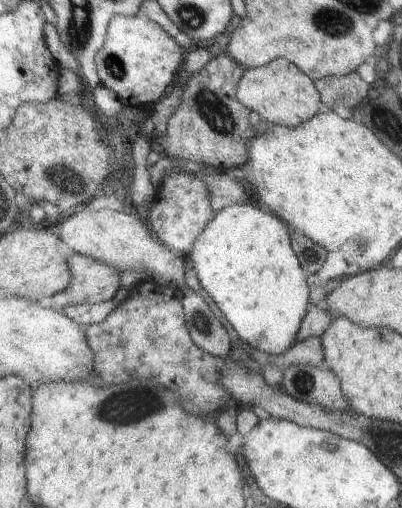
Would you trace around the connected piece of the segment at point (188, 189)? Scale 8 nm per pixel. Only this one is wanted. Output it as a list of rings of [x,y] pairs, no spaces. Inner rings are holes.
[[[188,169],[183,173],[167,174],[158,188],[154,205],[147,214],[146,221],[154,236],[163,245],[187,257],[203,229],[214,217],[209,193],[207,183],[199,175],[195,175],[193,170],[191,173]]]

